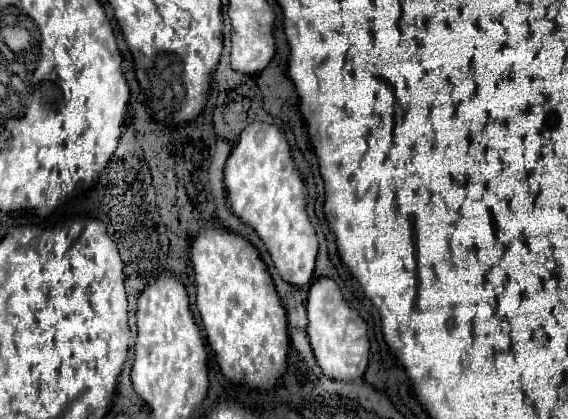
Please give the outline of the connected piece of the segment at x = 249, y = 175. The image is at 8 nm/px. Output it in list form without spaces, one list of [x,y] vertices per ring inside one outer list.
[[[259,121],[245,127],[225,163],[225,187],[231,211],[257,231],[281,279],[299,287],[311,283],[319,249],[317,235],[307,215],[307,185],[295,165],[285,133]]]

